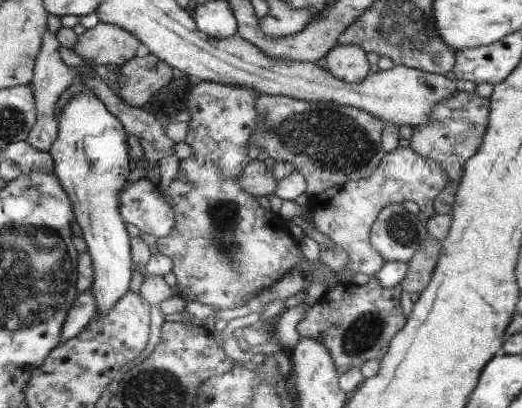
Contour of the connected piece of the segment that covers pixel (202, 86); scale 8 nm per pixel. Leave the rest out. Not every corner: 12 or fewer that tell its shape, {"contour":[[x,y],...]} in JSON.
{"contour":[[193,83],[156,248],[174,293],[240,308],[292,269],[327,288],[239,177],[258,92]]}

